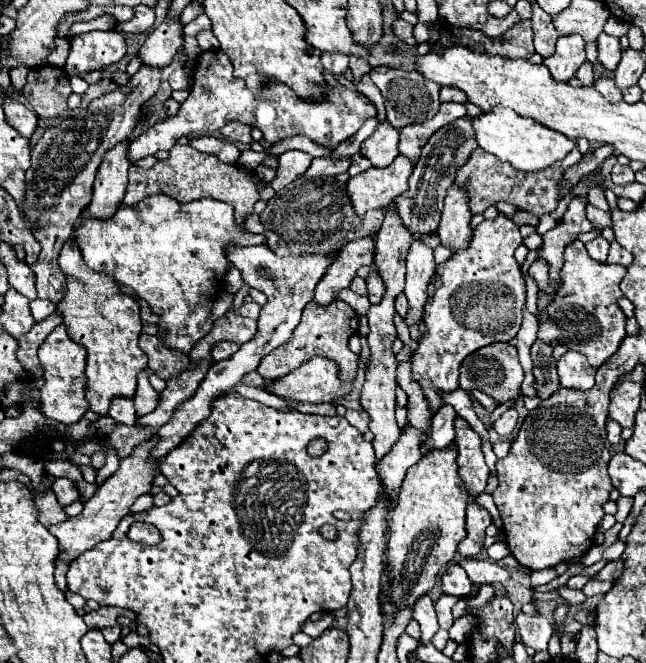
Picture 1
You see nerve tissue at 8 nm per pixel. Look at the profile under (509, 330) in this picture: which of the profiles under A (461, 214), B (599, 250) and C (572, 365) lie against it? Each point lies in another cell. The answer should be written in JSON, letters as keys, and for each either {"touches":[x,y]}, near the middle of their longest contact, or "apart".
{"A":{"touches":[467,246]},"B":"apart","C":"apart"}

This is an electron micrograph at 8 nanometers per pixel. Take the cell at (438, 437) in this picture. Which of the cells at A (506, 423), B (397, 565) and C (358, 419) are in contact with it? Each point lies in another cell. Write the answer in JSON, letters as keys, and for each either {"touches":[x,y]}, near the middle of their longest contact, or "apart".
{"A":"apart","B":{"touches":[442,447]},"C":"apart"}

